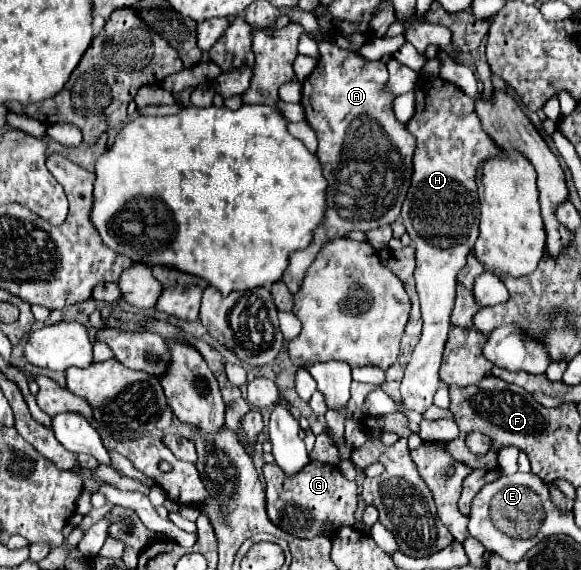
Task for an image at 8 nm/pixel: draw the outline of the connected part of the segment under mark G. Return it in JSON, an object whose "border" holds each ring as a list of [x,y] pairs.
{"border":[[[309,462],[301,472],[285,476],[277,464],[265,464],[263,476],[267,482],[267,514],[281,530],[297,538],[315,538],[317,534],[323,534],[327,524],[335,528],[355,524],[357,484],[347,480],[337,466],[325,462]]]}

